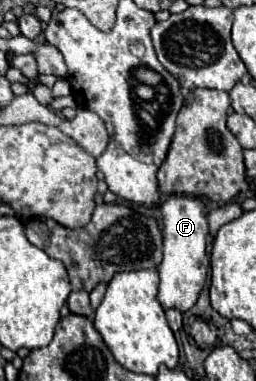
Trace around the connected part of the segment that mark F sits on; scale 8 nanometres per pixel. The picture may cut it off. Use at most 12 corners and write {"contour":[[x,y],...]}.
{"contour":[[204,201],[160,205],[158,299],[188,311],[206,283]]}

